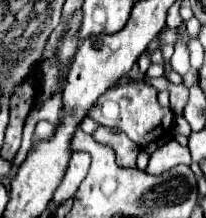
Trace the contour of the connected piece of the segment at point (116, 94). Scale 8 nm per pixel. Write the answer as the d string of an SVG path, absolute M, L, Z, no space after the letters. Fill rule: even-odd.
M143 79L139 81L129 81L125 85L117 85L113 89L109 89L105 93L105 97L101 97L97 101L97 105L89 111L89 117L93 117L97 123L113 127L113 129L121 129L123 133L127 133L127 137L131 141L135 141L139 147L145 147L151 141L151 131L155 129L163 129L169 131L173 127L173 111L171 109L163 109L157 101L157 89L149 83L145 83Z

